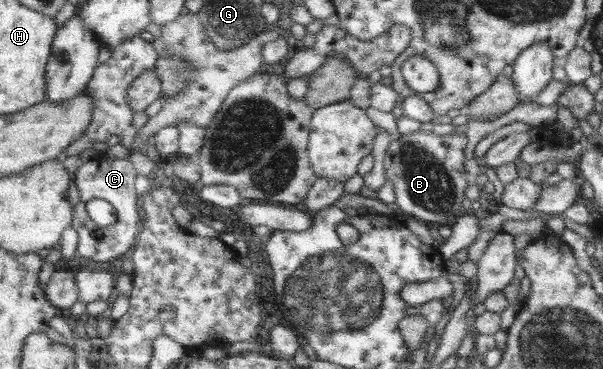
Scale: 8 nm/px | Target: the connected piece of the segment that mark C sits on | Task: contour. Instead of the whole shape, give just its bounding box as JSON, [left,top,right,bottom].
[72,157,143,265]

